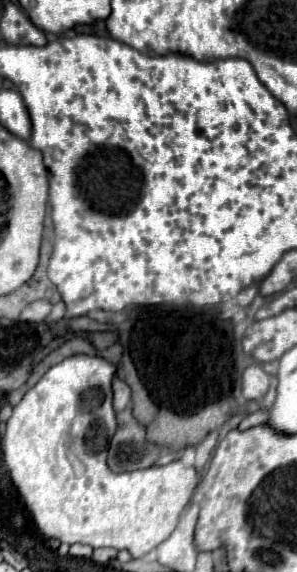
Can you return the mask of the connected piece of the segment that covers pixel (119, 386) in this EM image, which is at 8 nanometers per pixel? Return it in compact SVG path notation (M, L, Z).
M113 377L113 407L115 411L123 411L129 405L131 391L125 383L121 383L117 377Z

